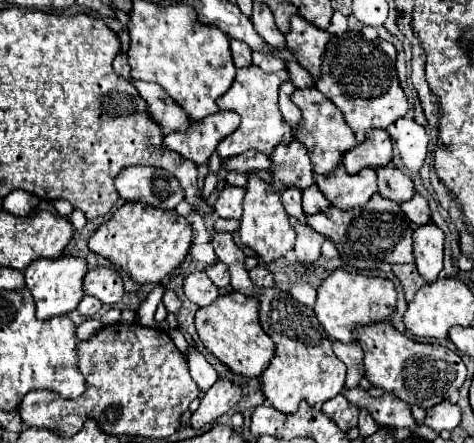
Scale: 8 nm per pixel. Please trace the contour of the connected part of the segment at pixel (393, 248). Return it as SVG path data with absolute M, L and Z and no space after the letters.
M310 185L302 191L302 205L308 217L308 225L332 239L338 247L338 253L346 265L360 271L376 271L390 267L394 263L412 263L412 221L402 213L400 205L394 201L386 201L380 193L374 193L366 207L358 209L338 209L330 207L324 193L320 193L318 185Z

